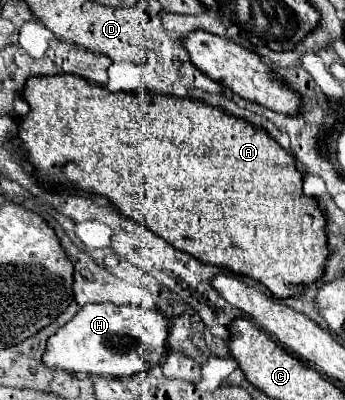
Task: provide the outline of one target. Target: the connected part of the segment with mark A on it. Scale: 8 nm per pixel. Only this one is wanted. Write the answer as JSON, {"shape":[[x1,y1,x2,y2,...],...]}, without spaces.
{"shape":[[76,75,30,77,26,81,24,91,22,91,22,99,30,105,30,113,16,117,18,119,16,121,16,129,18,129,16,139,20,139,22,157,24,157,24,161,28,161,34,167,34,177,42,189,54,191,54,193,58,189,58,193,78,191,78,193,88,193,88,195,100,195,100,197,108,199,114,207,118,207,118,211,122,215,146,225,152,233,162,237,166,243,170,243,178,251,196,257,200,263,218,265,218,267,224,267,236,275,246,275,246,277,262,283,276,299,292,297,298,293,298,287,308,285,308,283,322,277,324,261,328,257,326,233,324,233,326,219,324,219,322,211,318,209,316,199,306,197,302,193,302,173,296,169,294,157,290,153,286,153,274,139,270,139,266,131,262,131,262,129,258,129,258,127,254,127,234,115,228,115,220,109,214,109,214,107,206,105,204,101,166,97,166,95,154,95,154,93,140,93,140,91,112,93,106,87,94,85,94,83,84,81,82,77,76,77]]}

